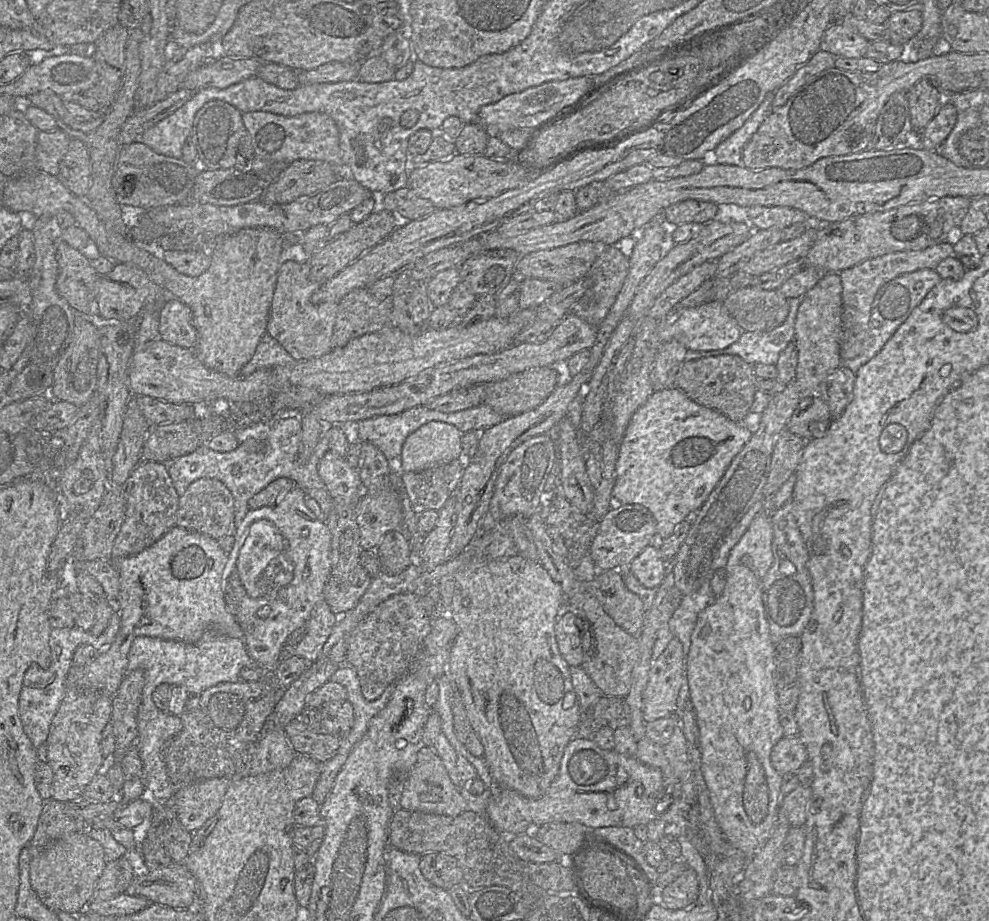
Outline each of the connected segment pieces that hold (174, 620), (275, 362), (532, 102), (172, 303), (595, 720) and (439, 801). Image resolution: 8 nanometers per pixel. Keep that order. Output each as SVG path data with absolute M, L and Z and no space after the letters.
M174 526L142 552L114 563L120 575L119 614L121 626L119 633L113 642L92 662L70 667L65 679L66 692L71 689L91 688L113 696L125 676L131 644L138 636L193 643L198 641L206 630L217 628L230 637L243 639L243 630L227 605L222 588L222 574L228 559L229 553L225 552L213 538Z
M265 333L255 350L251 360L241 369L243 376L250 375L258 369L284 366L292 362L297 362L294 358L279 344L277 340Z
M577 77L562 81L550 81L530 87L522 92L507 95L494 103L480 107L478 122L484 127L489 137L498 137L501 132L510 129L528 128L577 101L591 85L591 77Z
M179 299L168 300L159 311L159 338L183 348L194 349L198 332L190 308Z
M602 695L580 714L576 736L592 738L601 728L616 730L629 724L629 709L621 697Z
M425 745L420 747L415 764L407 779L403 780L403 789L397 800L397 808L447 816L456 816L468 810L465 799L451 781L440 757Z

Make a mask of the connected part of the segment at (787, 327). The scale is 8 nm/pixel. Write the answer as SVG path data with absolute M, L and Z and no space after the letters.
M789 298L789 311L785 321L771 331L742 332L739 339L727 348L711 351L688 350L684 361L719 355L736 355L746 363L775 365L780 353L794 341L794 328L801 298Z

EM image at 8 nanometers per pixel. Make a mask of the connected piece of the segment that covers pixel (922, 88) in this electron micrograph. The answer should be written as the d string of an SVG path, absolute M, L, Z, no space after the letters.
M921 79L906 94L912 127L915 131L921 132L942 105L940 90L928 79Z

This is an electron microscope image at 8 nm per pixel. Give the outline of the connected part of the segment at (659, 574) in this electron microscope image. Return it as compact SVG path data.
M650 545L632 560L627 569L644 587L657 589L663 583L669 565L659 549Z

